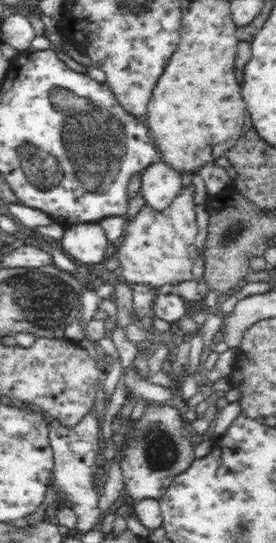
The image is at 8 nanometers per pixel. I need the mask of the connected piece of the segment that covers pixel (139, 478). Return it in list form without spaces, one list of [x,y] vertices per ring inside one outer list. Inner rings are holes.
[[[148,403],[143,410],[142,417],[134,425],[132,425],[130,417],[126,420],[121,420],[119,416],[116,416],[113,423],[113,430],[114,434],[112,436],[115,450],[122,449],[119,460],[121,460],[120,468],[122,469],[123,483],[126,490],[128,490],[129,496],[135,501],[144,498],[161,499],[172,480],[174,480],[174,477],[184,472],[196,459],[194,447],[192,447],[192,443],[190,443],[190,436],[192,434],[191,428],[186,423],[184,416],[180,414],[180,411],[169,405],[162,406],[160,403]],[[130,427],[134,427],[133,439],[126,442],[122,438],[126,438]]]

